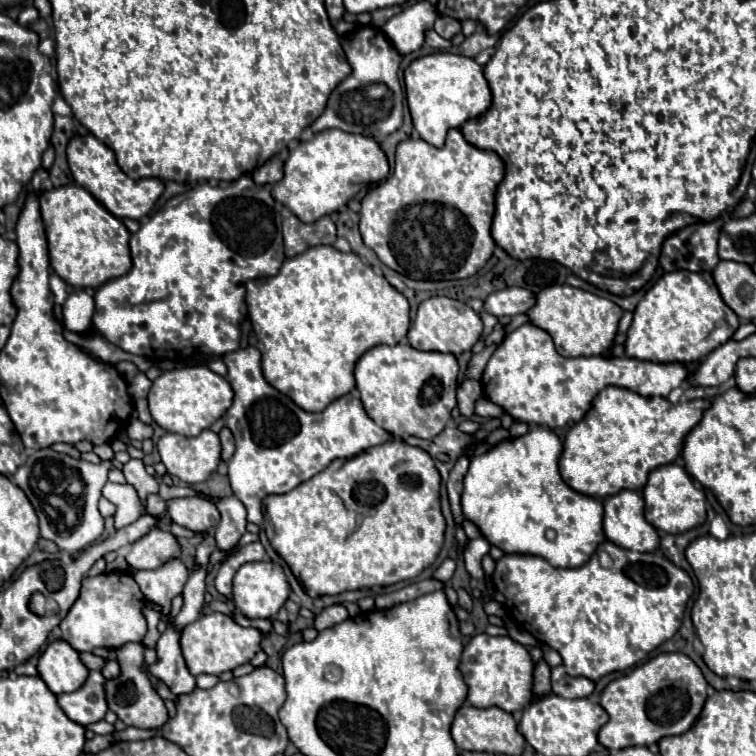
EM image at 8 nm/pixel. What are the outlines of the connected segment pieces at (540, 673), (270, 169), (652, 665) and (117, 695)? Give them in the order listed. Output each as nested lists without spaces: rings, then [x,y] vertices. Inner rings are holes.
[[[540,659],[534,669],[534,695],[548,695],[548,693],[550,693],[550,667],[544,659]]]
[[[270,159],[266,161],[262,167],[258,167],[254,173],[252,173],[252,179],[260,185],[266,185],[266,183],[276,183],[282,179],[282,161],[280,159]]]
[[[660,653],[654,659],[634,667],[626,675],[614,679],[604,689],[604,693],[600,697],[600,705],[610,715],[610,721],[600,729],[598,741],[606,749],[626,749],[632,745],[650,747],[650,745],[658,743],[662,737],[682,735],[692,727],[692,723],[700,715],[706,697],[708,697],[708,683],[704,679],[700,667],[688,655],[684,655],[684,653]]]
[[[126,643],[116,649],[116,661],[120,665],[120,675],[114,679],[106,679],[106,703],[130,727],[138,729],[160,729],[168,721],[168,711],[162,697],[150,683],[146,665],[144,665],[144,645],[142,643]]]

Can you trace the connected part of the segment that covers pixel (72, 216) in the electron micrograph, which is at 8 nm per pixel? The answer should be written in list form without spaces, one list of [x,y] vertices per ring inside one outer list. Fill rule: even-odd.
[[[64,185],[40,195],[42,221],[48,235],[50,265],[58,277],[72,287],[98,289],[110,279],[126,275],[132,269],[130,257],[130,231],[100,205],[84,187]]]

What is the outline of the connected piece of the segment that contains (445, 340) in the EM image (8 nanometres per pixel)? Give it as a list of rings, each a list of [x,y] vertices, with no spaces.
[[[430,297],[422,301],[418,307],[418,315],[408,331],[408,339],[414,349],[454,353],[454,355],[470,351],[480,335],[482,335],[480,315],[470,305],[450,297]]]

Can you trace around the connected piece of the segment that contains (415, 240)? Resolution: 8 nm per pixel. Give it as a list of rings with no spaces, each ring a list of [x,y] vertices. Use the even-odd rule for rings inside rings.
[[[460,129],[448,131],[446,145],[440,149],[418,137],[410,137],[396,147],[396,169],[392,177],[388,177],[386,183],[370,189],[362,199],[360,233],[364,237],[364,243],[386,267],[410,279],[466,279],[486,265],[496,247],[490,235],[490,225],[494,217],[494,197],[502,177],[502,159],[494,151],[472,147],[462,137]]]

